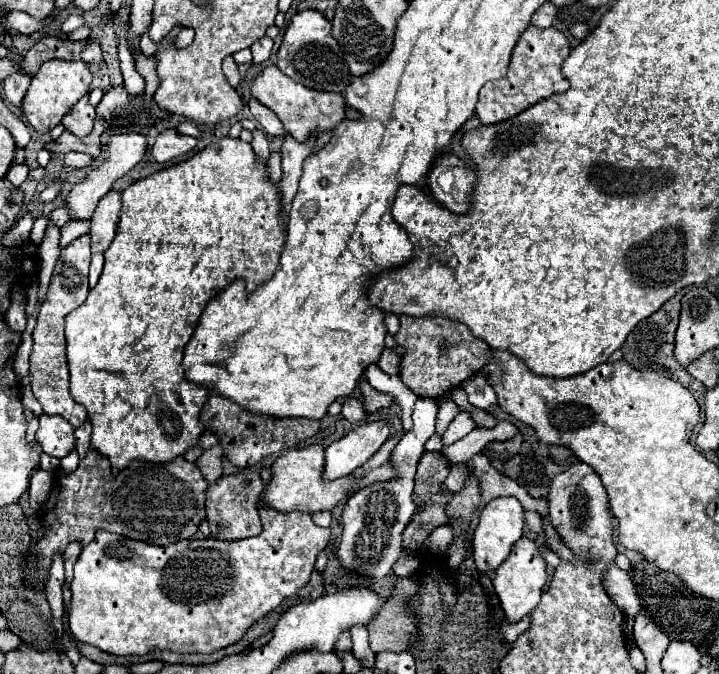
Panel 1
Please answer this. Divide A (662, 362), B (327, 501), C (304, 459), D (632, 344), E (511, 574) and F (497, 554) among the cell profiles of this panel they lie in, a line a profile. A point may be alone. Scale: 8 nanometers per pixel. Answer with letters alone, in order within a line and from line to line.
A D
B C
E
F

